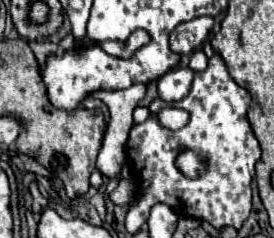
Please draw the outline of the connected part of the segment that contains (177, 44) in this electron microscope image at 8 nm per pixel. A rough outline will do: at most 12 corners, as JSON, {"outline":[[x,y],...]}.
{"outline":[[213,19],[179,23],[169,45],[179,55],[193,53],[207,39]]}

